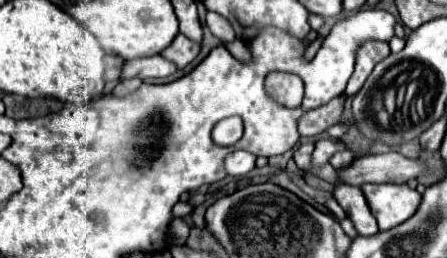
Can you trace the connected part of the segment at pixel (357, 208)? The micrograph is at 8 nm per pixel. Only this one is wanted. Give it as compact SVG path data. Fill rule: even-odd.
M337 184L335 190L333 190L333 198L347 212L347 216L353 220L353 224L355 224L359 234L373 236L373 234L379 232L377 220L373 218L361 188L353 188L349 184Z

